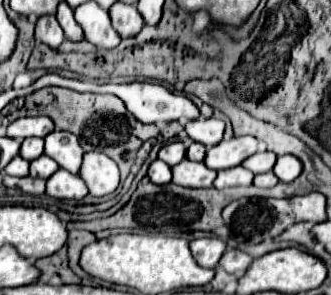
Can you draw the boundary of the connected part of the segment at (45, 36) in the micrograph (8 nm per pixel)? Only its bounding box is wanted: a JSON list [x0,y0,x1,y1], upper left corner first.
[36,16,64,50]

